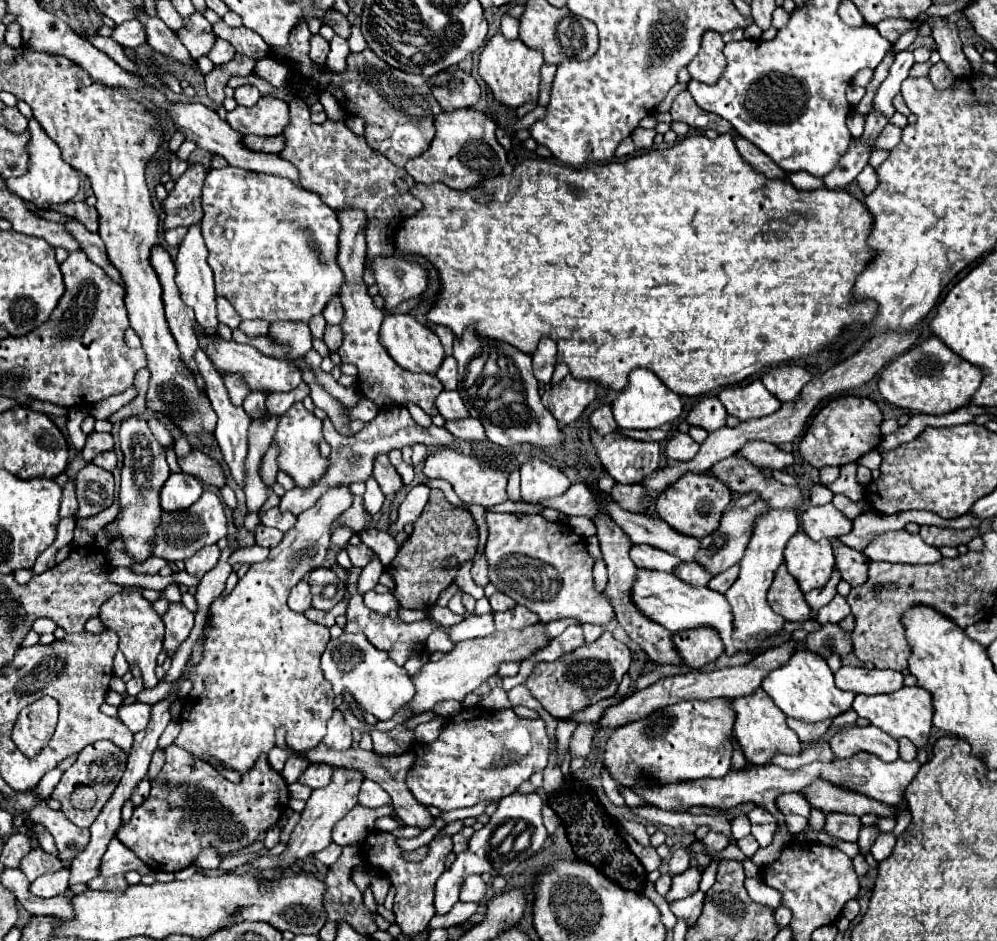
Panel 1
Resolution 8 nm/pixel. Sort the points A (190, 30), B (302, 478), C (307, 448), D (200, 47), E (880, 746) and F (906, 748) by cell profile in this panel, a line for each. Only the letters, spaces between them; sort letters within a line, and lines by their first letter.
A D
B C
E
F

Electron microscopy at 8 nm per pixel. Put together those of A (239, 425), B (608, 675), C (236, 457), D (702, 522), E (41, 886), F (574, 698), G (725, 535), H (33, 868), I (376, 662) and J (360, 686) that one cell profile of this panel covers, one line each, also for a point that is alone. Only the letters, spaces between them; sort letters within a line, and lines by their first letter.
A C
B F
D
E
G
H
I J

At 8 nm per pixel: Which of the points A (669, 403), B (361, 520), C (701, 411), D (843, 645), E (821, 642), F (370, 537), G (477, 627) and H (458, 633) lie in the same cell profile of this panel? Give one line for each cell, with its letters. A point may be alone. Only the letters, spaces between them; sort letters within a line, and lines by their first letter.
A
B
C
D E
F
G H

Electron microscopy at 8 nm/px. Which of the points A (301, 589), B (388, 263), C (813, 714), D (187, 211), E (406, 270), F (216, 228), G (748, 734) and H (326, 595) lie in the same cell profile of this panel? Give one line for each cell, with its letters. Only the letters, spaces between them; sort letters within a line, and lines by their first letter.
A
B E
C
D
F
G
H

